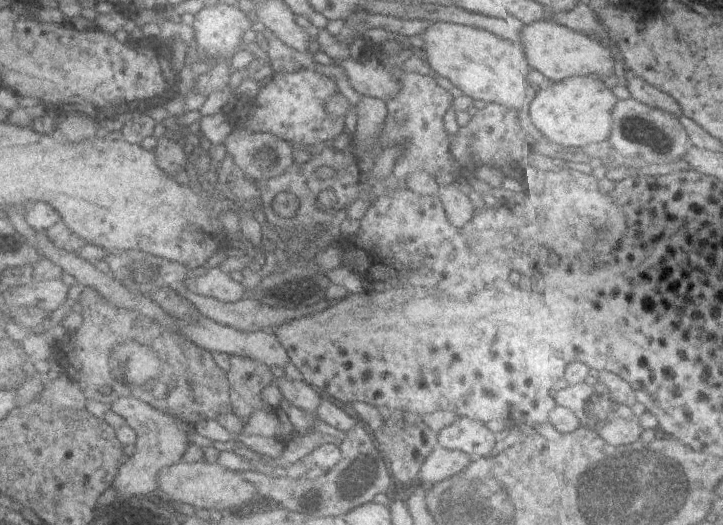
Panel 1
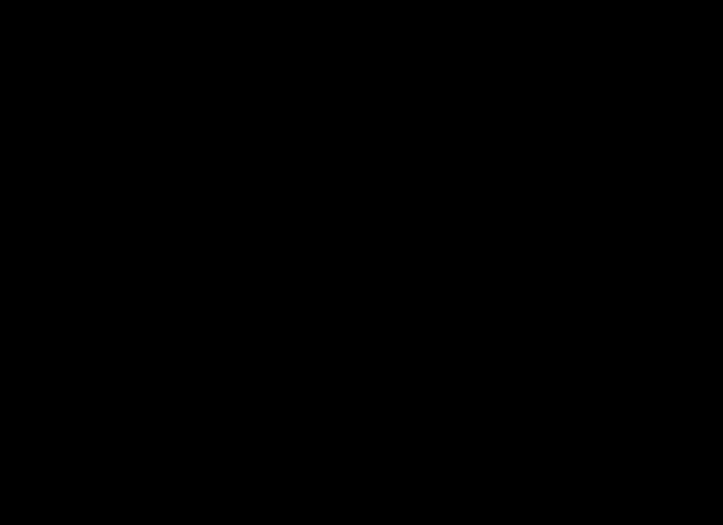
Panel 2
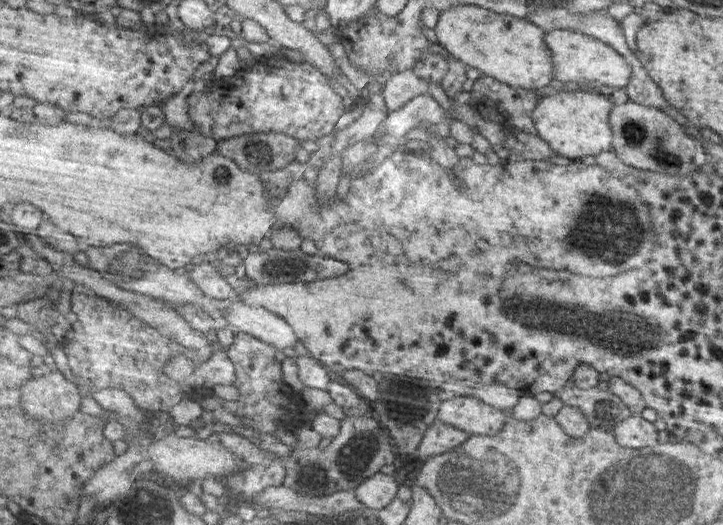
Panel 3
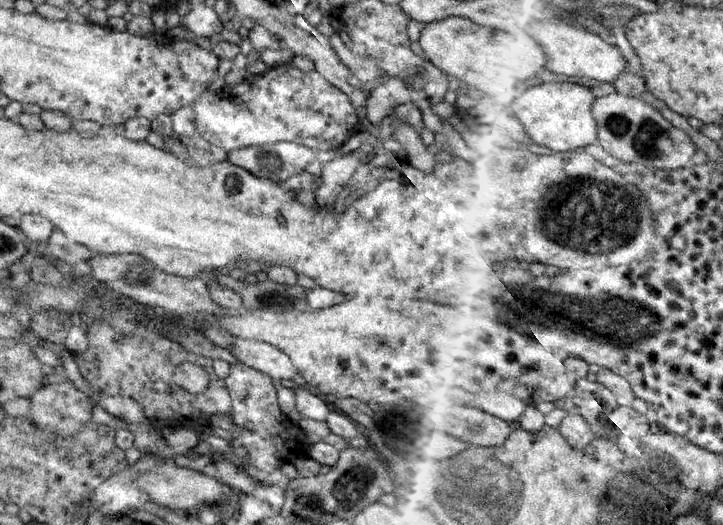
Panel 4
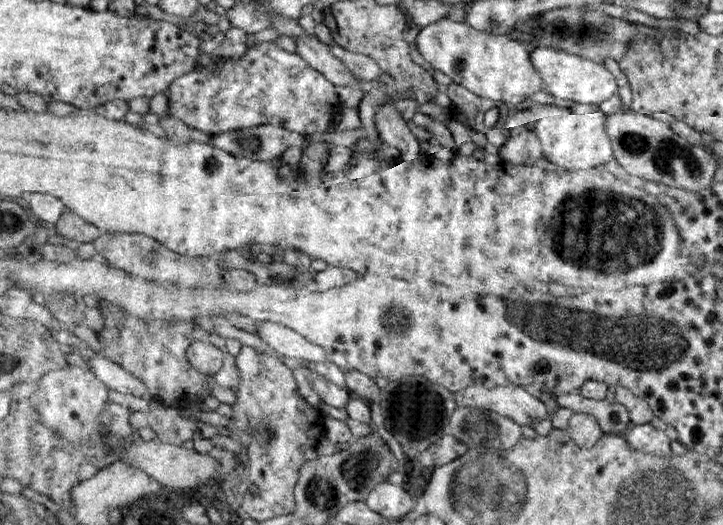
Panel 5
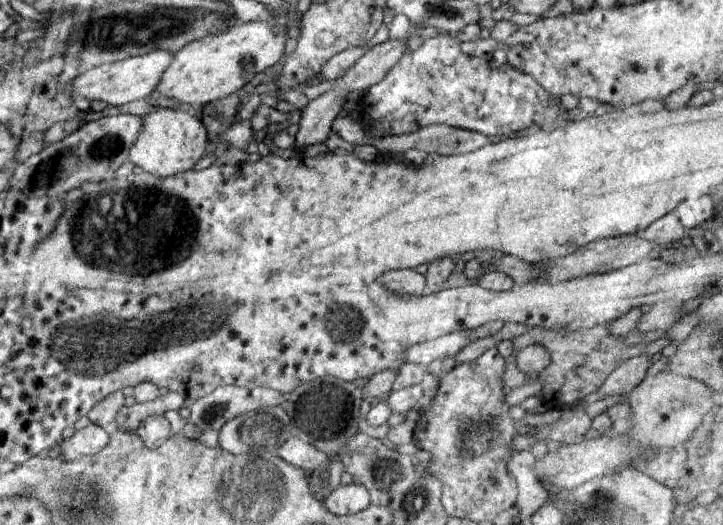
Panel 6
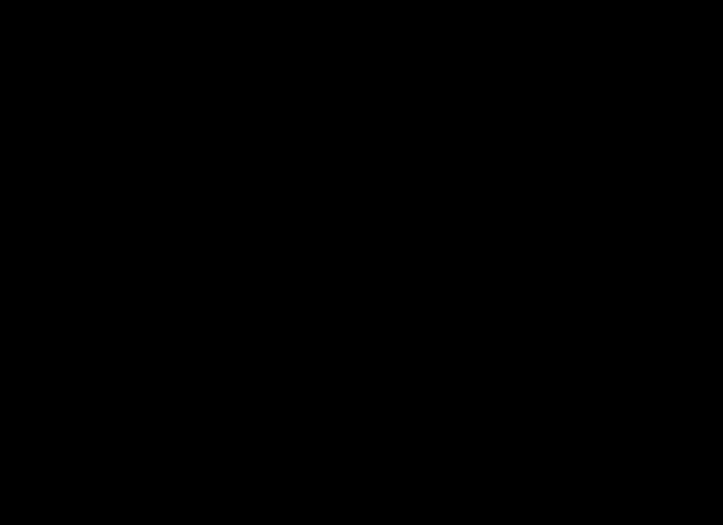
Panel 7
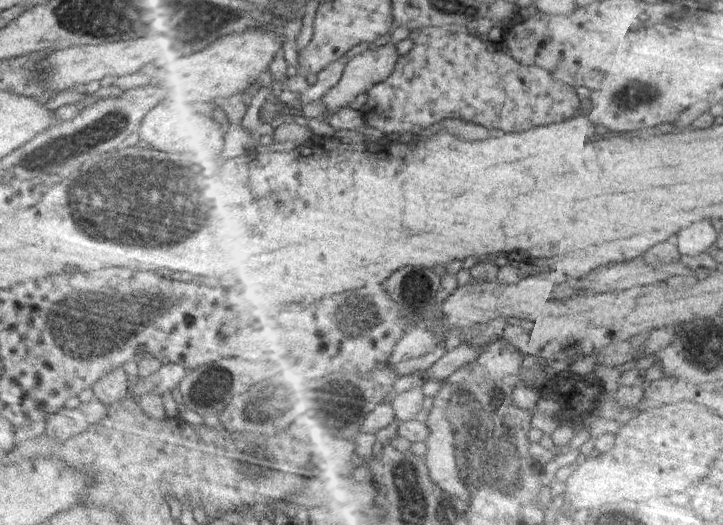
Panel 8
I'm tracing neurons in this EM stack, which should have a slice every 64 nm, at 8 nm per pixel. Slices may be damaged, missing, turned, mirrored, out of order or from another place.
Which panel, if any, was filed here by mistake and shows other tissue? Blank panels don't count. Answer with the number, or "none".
none

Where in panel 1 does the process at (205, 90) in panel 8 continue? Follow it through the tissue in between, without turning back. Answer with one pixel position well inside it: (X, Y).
(479, 64)

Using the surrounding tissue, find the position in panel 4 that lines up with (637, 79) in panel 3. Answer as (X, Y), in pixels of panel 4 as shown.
(626, 71)

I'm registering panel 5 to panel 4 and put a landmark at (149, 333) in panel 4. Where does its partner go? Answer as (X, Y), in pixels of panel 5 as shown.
(161, 312)

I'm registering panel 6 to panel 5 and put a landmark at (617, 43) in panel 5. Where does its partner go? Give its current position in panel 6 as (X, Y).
(89, 41)

